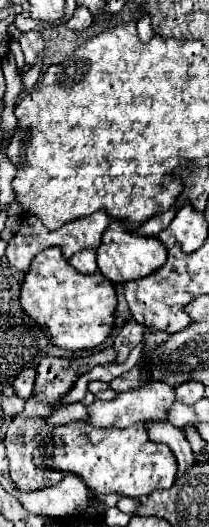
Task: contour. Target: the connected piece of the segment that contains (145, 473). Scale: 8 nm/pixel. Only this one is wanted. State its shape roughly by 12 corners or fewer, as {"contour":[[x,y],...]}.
{"contour":[[145,424],[61,426],[35,462],[95,496],[171,488],[177,464]]}

